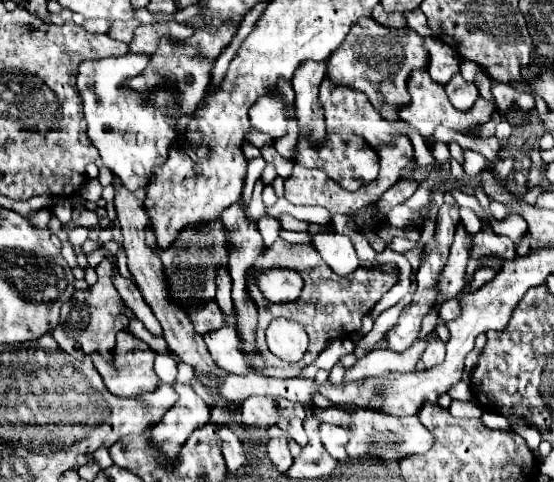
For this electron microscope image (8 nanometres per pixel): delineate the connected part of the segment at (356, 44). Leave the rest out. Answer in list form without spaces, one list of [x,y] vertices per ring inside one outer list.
[[[371,17],[361,19],[357,25],[353,25],[349,37],[345,37],[339,49],[335,49],[333,57],[329,57],[329,81],[333,81],[335,85],[349,85],[357,91],[363,91],[369,97],[369,101],[375,105],[375,109],[381,113],[381,117],[395,121],[397,105],[409,103],[405,81],[411,69],[415,67],[425,69],[427,57],[425,57],[425,49],[421,49],[423,37],[419,37],[411,29],[385,29],[381,25],[375,29],[373,37],[367,37],[365,23],[377,23],[377,21],[373,21]]]

